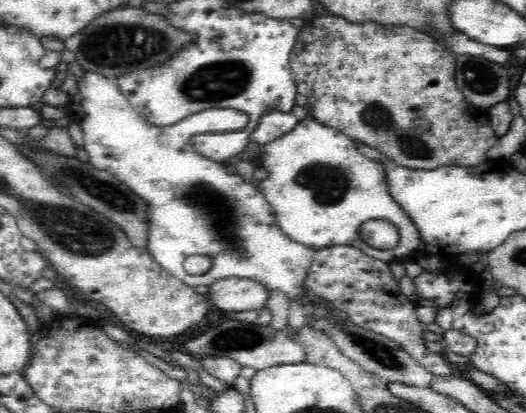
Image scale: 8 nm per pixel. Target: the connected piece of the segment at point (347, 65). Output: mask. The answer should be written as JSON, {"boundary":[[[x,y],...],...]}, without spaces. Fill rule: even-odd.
{"boundary":[[[312,16],[306,19],[301,33],[297,37],[296,43],[290,55],[289,66],[291,67],[292,77],[294,78],[297,93],[307,97],[307,109],[310,117],[322,122],[340,133],[346,134],[349,138],[358,139],[362,143],[373,147],[384,157],[391,159],[395,164],[406,169],[432,171],[452,165],[456,167],[474,167],[486,162],[488,150],[497,144],[498,138],[489,124],[489,116],[485,111],[479,111],[471,103],[468,103],[465,94],[458,88],[455,81],[456,58],[454,54],[447,52],[442,45],[436,43],[433,38],[424,31],[410,29],[410,27],[386,27],[378,22],[352,23],[345,17],[334,16]]]}

